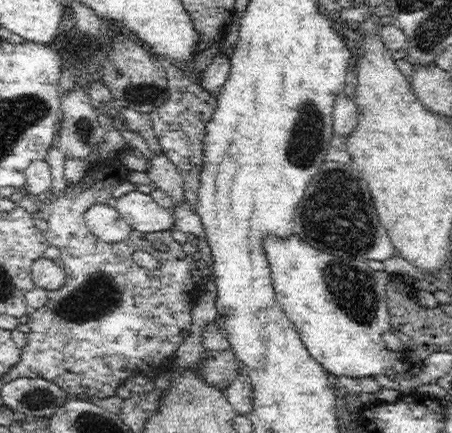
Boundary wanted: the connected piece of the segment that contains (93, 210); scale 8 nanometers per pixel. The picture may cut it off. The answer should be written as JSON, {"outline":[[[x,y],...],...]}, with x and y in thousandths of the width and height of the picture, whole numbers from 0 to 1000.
{"outline":[[[208,469],[186,497],[192,529],[223,557],[270,559],[288,545],[294,527],[270,497],[237,469]]]}

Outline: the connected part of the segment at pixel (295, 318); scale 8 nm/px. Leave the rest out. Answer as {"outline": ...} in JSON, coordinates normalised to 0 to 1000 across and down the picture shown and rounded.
{"outline":[[[653,540],[642,550],[593,545],[582,568],[595,605],[608,691],[646,741],[686,822],[726,864],[746,871],[814,873],[850,864],[858,855],[887,864],[903,861],[920,843],[894,827],[894,811],[876,813],[854,804],[854,790],[845,783],[845,769],[867,760],[856,709],[854,656],[872,635],[854,626],[825,624],[799,598],[752,596],[699,577]]]}

